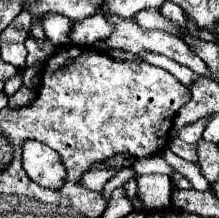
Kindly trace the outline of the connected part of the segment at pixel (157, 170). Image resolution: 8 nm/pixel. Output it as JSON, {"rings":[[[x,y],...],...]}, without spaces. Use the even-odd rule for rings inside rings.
{"rings":[[[149,156],[149,158],[139,158],[133,168],[139,172],[139,174],[171,174],[175,172],[163,158],[159,156]]]}

